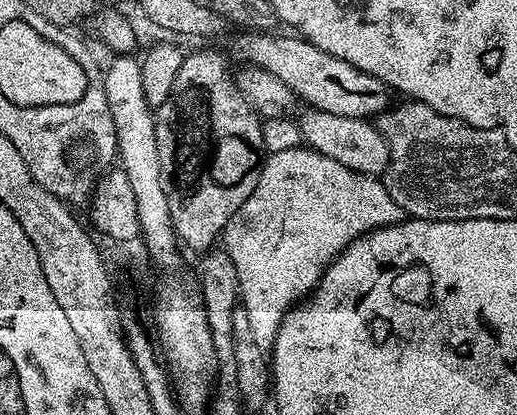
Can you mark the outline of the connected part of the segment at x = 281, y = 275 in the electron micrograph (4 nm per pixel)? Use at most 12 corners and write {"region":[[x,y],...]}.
{"region":[[309,147],[262,162],[225,252],[256,343],[357,238],[378,177]]}

